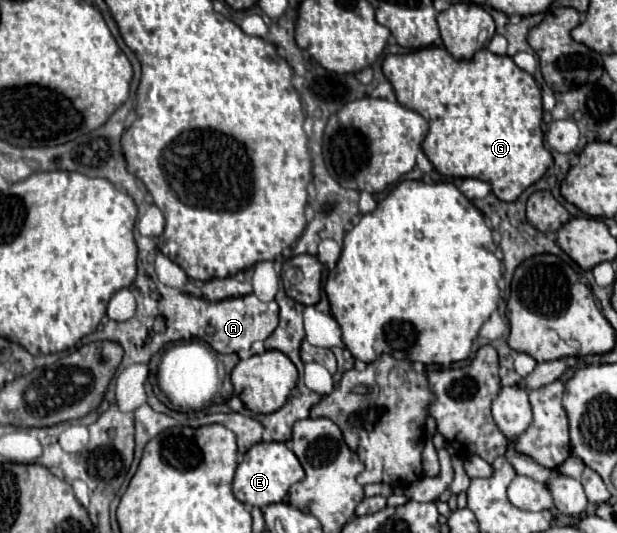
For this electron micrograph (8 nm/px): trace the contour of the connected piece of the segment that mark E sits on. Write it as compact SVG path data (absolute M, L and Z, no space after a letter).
M256 443L254 447L250 447L250 451L246 451L242 463L236 469L234 475L234 495L240 503L252 505L252 507L266 507L270 503L280 503L280 501L288 501L288 489L304 479L304 469L300 465L300 461L296 459L296 455L284 445L284 443Z

